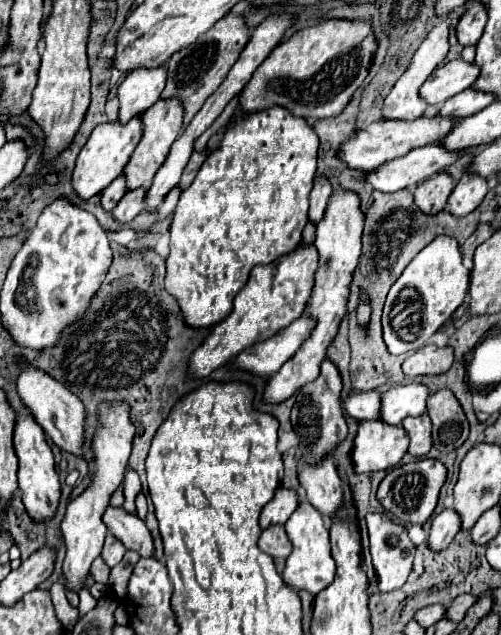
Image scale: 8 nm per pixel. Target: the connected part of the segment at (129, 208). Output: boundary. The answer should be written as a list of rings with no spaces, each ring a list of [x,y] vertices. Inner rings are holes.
[[[136,188],[130,190],[126,196],[122,196],[122,200],[118,202],[118,206],[114,208],[114,218],[122,224],[134,220],[146,206],[146,188]]]

